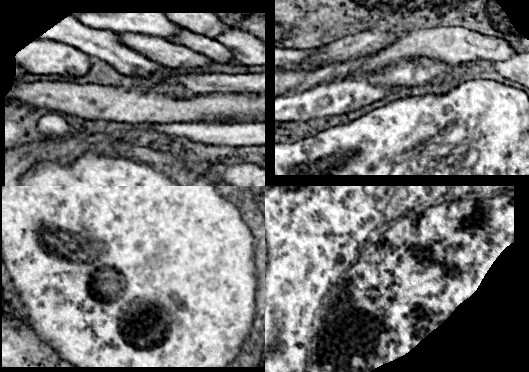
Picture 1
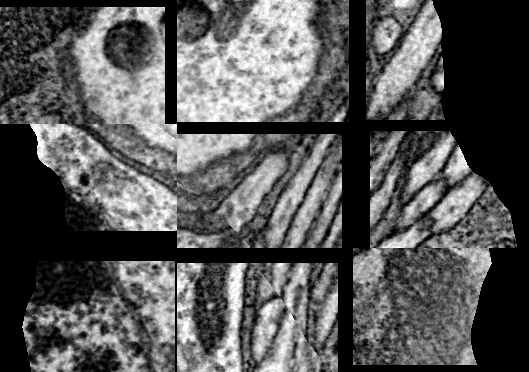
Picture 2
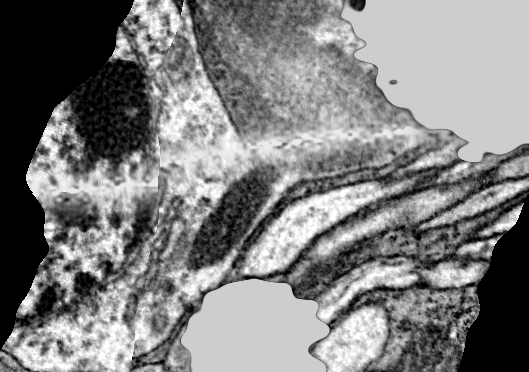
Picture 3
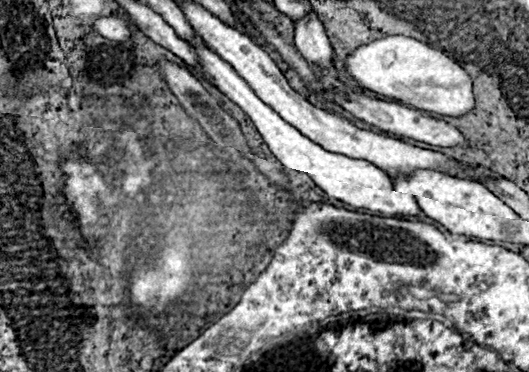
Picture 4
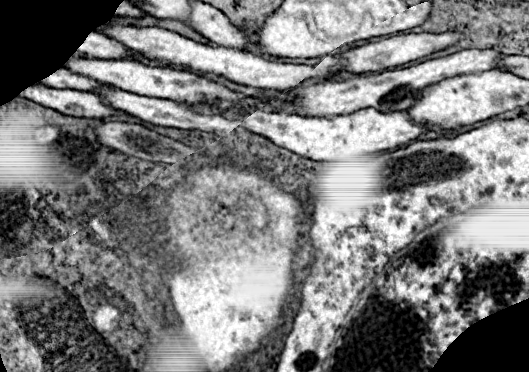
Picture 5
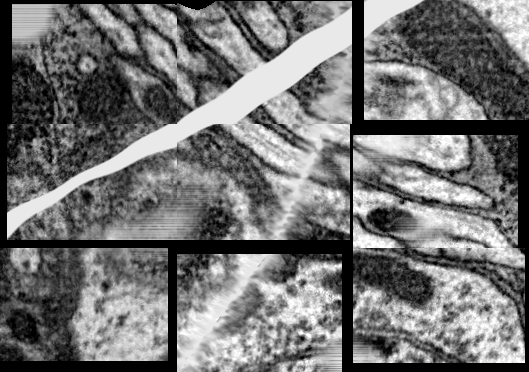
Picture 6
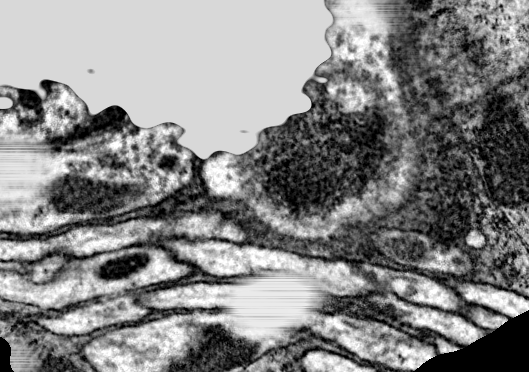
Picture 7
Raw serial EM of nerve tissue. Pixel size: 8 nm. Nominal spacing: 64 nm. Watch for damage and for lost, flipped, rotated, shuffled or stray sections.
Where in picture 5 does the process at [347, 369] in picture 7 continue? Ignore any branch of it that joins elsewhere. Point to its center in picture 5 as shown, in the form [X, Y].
[204, 18]

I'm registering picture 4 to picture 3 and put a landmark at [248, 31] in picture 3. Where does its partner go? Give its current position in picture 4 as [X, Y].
[178, 286]

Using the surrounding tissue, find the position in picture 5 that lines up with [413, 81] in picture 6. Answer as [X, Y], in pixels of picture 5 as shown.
[318, 0]

